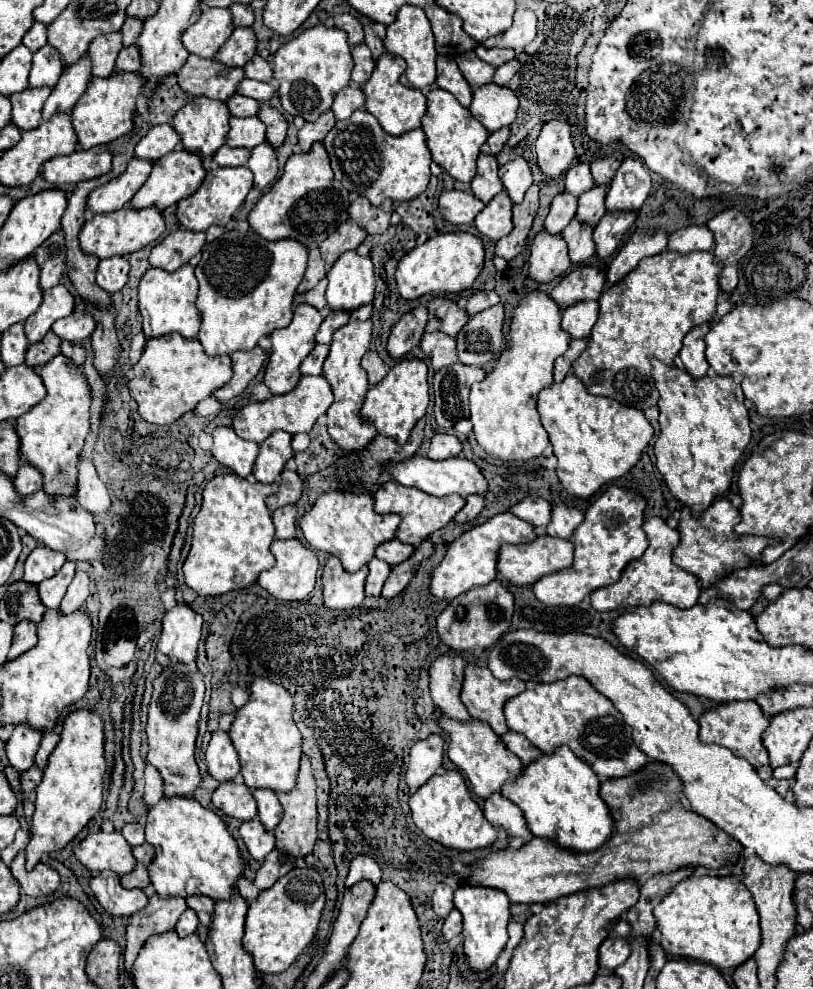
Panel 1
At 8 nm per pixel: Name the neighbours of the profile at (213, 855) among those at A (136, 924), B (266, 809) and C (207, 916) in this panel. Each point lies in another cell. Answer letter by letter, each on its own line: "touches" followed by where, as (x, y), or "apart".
A: touches (170, 898)
B: apart
C: touches (201, 895)

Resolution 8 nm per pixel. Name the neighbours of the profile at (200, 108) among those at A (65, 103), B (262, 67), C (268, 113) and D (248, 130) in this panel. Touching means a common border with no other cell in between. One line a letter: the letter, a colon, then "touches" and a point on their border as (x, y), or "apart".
A: apart
B: apart
C: apart
D: touches (228, 131)

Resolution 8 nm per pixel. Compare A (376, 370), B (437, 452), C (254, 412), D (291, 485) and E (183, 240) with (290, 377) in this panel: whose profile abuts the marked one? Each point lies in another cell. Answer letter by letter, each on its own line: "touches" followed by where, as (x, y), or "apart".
A: apart
B: apart
C: touches (291, 390)
D: apart
E: apart

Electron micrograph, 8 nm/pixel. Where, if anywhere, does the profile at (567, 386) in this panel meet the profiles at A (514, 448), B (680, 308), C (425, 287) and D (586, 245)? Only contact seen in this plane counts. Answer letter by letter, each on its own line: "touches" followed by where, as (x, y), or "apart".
A: touches (539, 416)
B: touches (604, 395)
C: apart
D: apart

